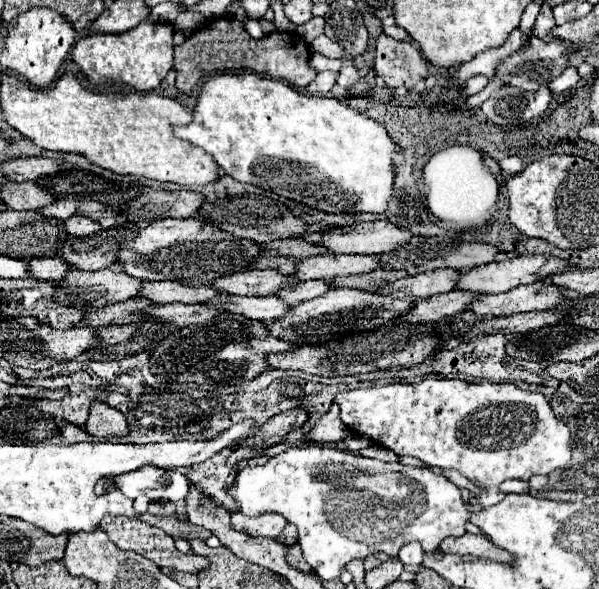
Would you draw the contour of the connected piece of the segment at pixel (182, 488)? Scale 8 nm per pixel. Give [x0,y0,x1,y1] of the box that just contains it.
[107,466,189,522]

